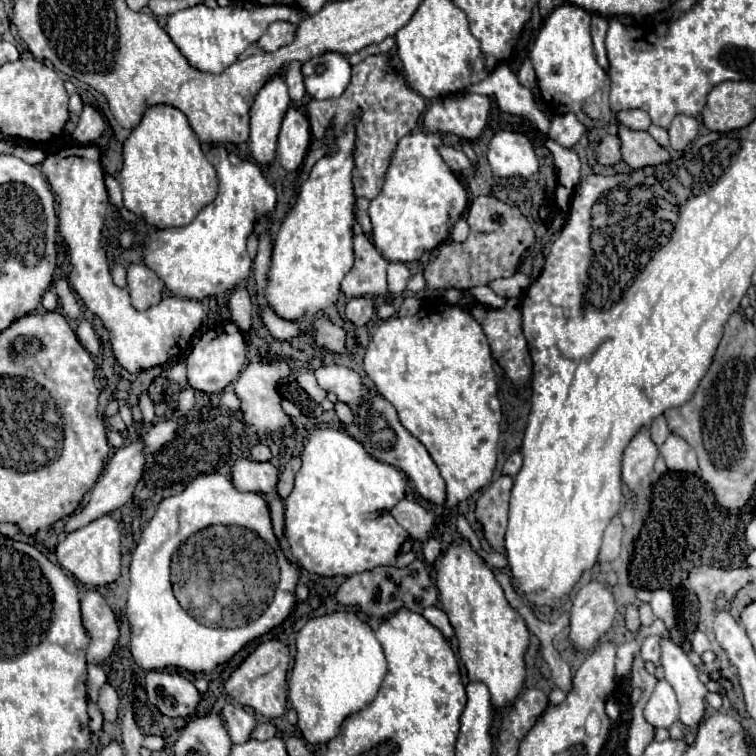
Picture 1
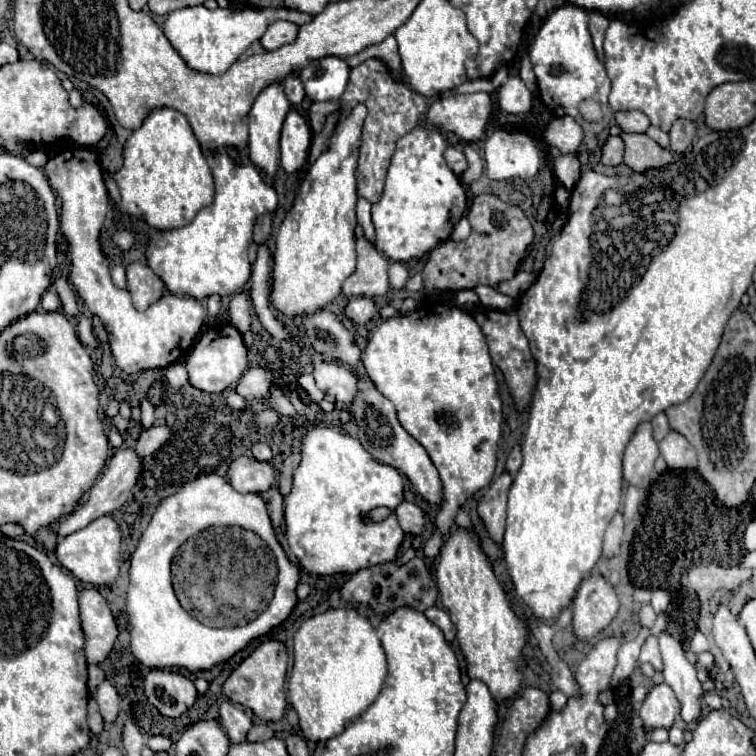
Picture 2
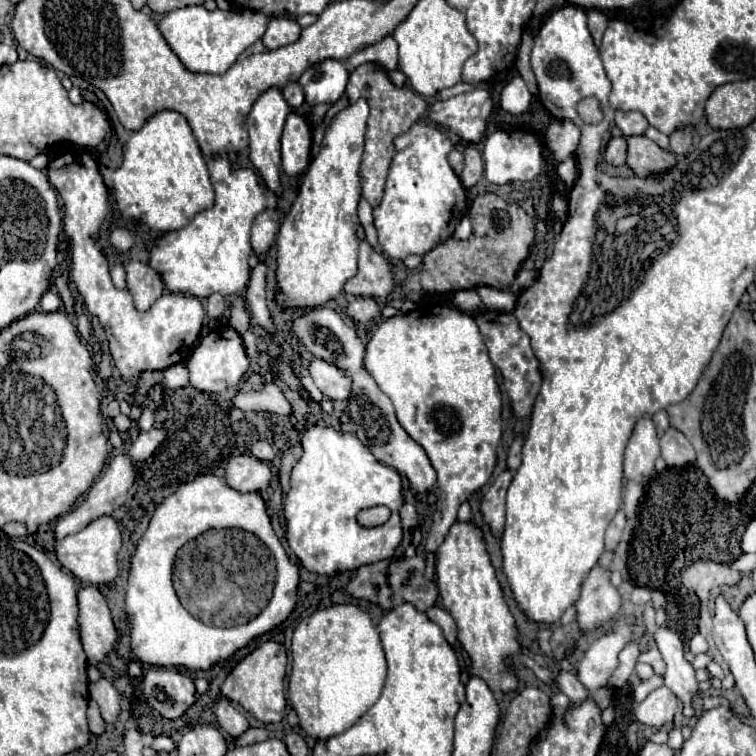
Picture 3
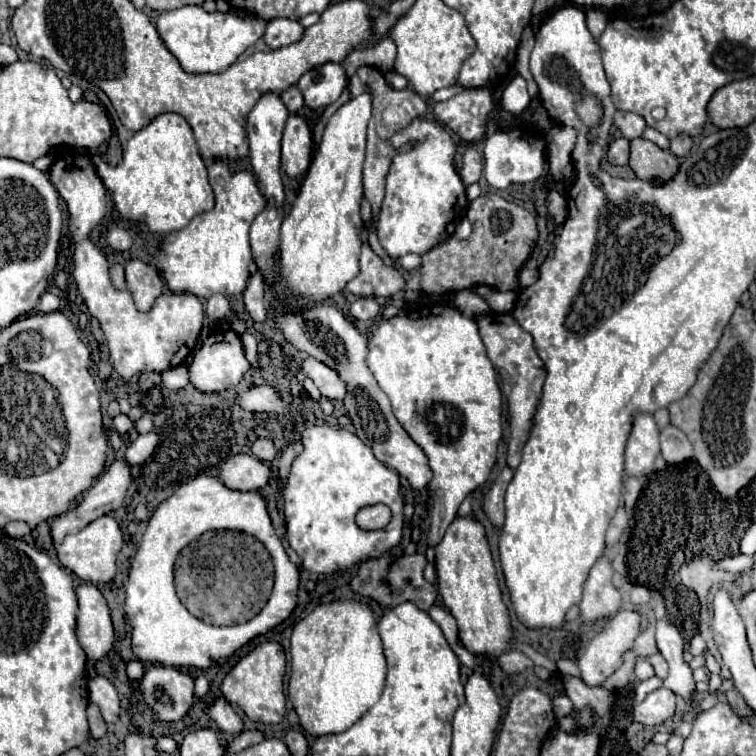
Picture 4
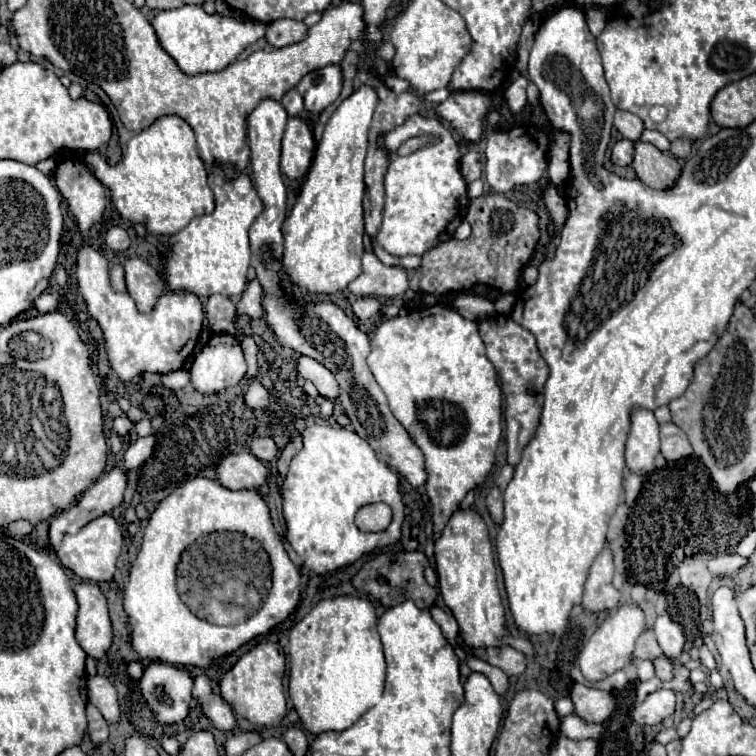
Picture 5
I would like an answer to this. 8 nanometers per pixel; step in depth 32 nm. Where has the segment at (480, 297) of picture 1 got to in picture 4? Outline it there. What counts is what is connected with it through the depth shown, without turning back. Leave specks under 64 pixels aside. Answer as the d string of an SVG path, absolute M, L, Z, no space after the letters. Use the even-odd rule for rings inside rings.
M480 286L480 296L486 300L486 304L500 314L510 314L516 302L516 294L514 292L500 292L500 290L492 290L488 286Z

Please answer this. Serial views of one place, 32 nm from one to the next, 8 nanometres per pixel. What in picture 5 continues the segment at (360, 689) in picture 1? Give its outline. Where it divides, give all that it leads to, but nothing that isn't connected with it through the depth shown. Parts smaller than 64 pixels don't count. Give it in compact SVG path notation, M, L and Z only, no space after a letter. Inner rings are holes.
M338 596L318 602L290 632L290 686L288 694L300 716L304 730L318 736L322 732L342 732L350 728L368 708L380 702L384 690L386 662L376 630L376 610L372 602L354 596Z

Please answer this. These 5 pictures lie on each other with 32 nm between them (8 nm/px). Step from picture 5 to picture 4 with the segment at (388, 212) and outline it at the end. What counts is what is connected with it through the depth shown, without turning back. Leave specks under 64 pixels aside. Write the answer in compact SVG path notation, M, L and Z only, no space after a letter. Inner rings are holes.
M416 118L416 120L412 120L412 124L408 128L400 130L392 136L392 146L394 148L402 148L408 142L414 144L412 150L396 154L392 158L392 166L390 166L388 176L386 176L386 196L384 196L384 202L380 206L378 224L376 224L378 240L380 240L382 248L386 250L386 254L390 258L402 258L410 252L422 256L428 250L432 250L436 244L448 240L450 238L450 228L454 232L454 228L466 216L466 208L468 208L466 186L462 184L460 174L452 166L452 156L456 152L456 144L452 142L450 134L434 120L428 122L428 120Z

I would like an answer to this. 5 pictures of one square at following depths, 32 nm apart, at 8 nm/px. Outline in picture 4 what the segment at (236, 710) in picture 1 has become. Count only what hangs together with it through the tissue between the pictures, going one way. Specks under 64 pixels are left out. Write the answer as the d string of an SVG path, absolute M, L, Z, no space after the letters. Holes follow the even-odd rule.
M216 698L216 702L210 708L210 716L216 722L216 726L224 732L238 734L244 730L242 716L230 706L230 702L226 702L226 698Z

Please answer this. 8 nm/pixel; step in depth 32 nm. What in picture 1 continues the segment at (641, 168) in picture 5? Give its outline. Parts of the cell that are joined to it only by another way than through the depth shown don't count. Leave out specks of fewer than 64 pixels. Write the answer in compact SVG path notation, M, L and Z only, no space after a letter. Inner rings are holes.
M618 124L618 138L622 142L622 158L630 168L656 166L670 160L670 154L646 130L632 130Z

